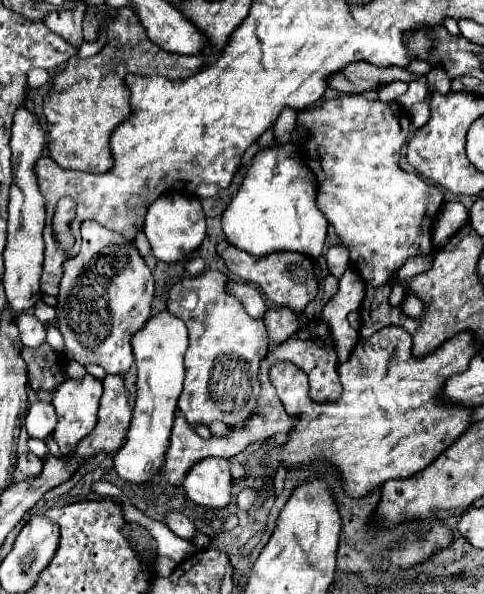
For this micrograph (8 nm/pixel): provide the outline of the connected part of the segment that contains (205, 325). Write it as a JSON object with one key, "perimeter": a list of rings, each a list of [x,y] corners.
{"perimeter":[[[204,271],[194,279],[184,279],[172,286],[169,292],[168,311],[180,317],[190,333],[190,347],[184,355],[186,379],[184,391],[178,399],[178,409],[182,411],[184,419],[190,427],[196,425],[210,425],[212,421],[224,421],[234,425],[228,419],[248,419],[256,407],[256,399],[260,395],[260,381],[258,381],[258,367],[260,361],[266,357],[266,327],[264,321],[252,319],[238,299],[232,299],[222,289],[222,273],[218,271]]]}

